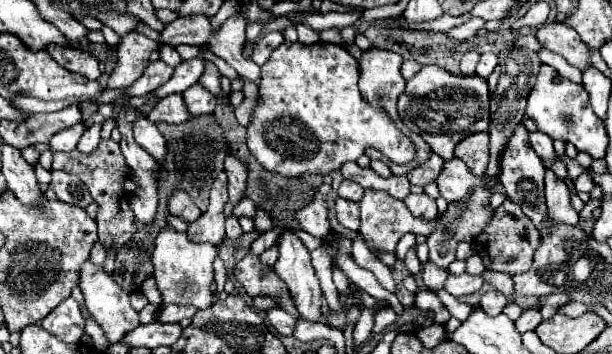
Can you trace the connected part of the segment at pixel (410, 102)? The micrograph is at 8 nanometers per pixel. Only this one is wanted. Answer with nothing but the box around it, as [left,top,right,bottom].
[399,65,489,157]

